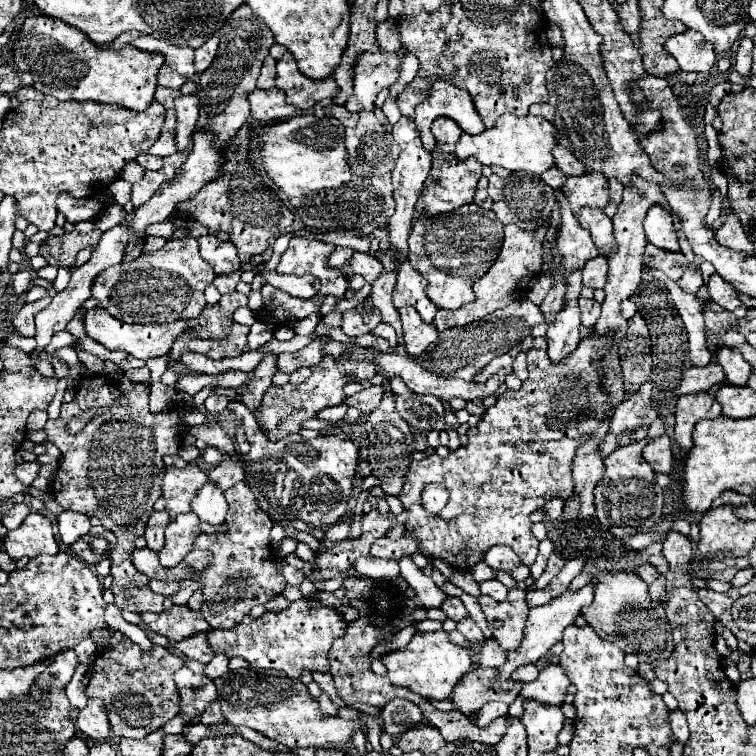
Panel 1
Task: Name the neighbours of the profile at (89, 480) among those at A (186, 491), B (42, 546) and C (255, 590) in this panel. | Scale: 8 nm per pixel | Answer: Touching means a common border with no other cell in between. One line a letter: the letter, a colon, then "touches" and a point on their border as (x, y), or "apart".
A: touches (161, 481)
B: apart
C: touches (135, 567)

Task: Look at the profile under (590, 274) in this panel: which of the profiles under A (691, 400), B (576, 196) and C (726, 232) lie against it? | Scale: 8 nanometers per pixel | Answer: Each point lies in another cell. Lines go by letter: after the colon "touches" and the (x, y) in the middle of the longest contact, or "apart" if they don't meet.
A: apart
B: apart
C: apart

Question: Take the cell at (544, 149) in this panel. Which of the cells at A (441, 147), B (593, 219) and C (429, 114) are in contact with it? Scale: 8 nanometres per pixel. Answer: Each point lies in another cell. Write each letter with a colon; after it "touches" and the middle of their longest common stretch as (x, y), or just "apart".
A: touches (469, 157)
B: apart
C: touches (474, 134)

